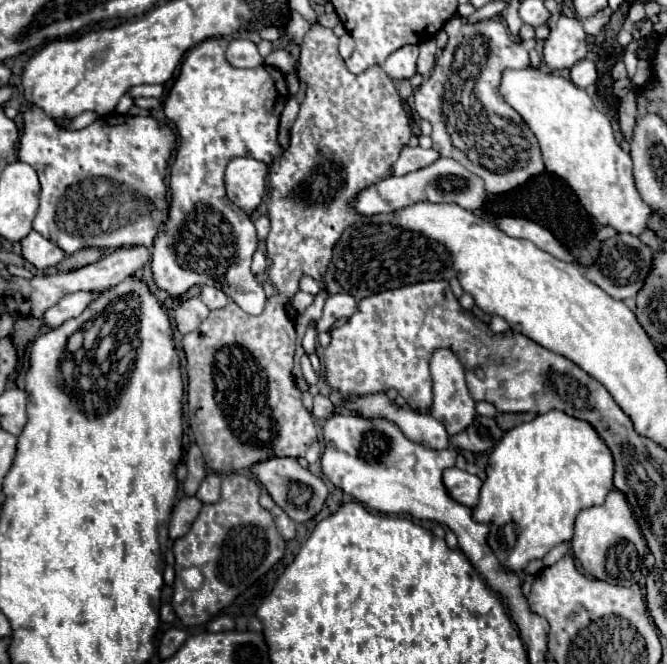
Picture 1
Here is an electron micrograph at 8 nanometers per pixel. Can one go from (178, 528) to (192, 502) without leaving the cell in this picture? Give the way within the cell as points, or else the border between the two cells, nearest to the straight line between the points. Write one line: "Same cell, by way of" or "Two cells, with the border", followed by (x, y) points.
Same cell, by way of (181, 513)

